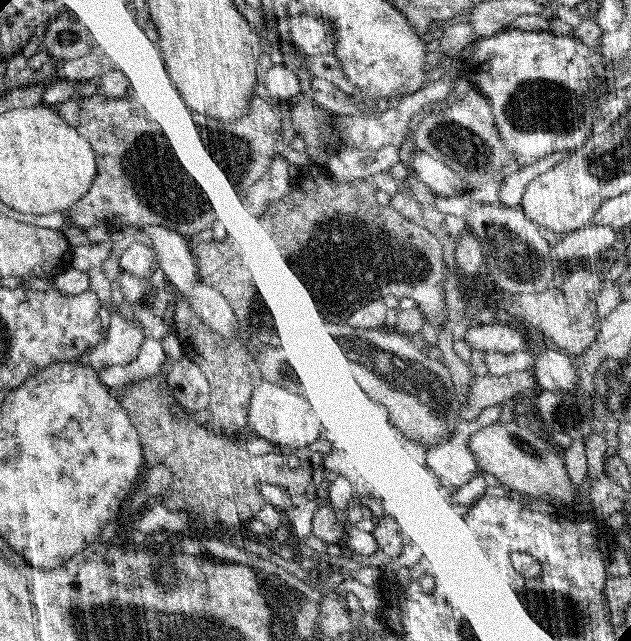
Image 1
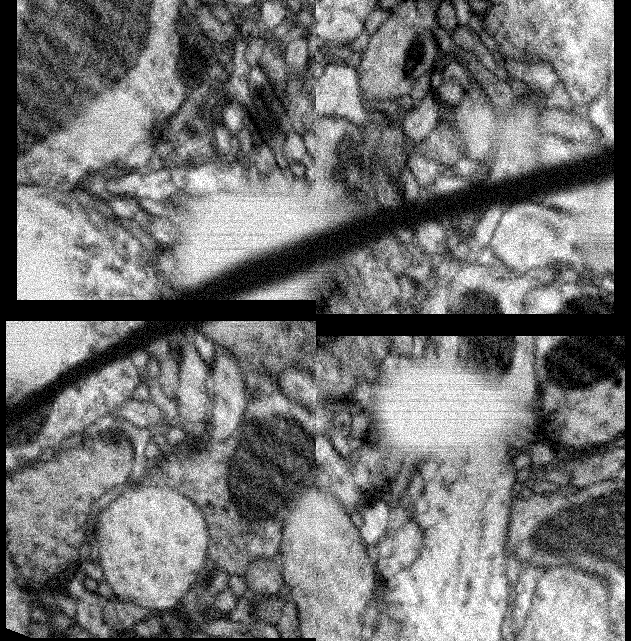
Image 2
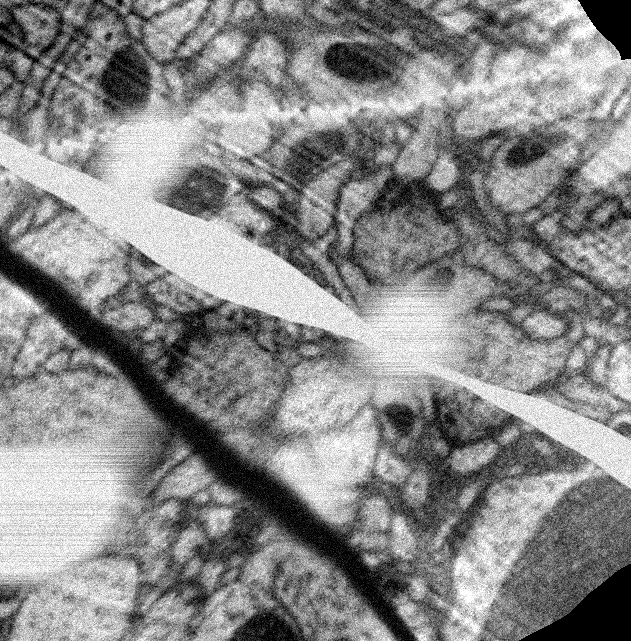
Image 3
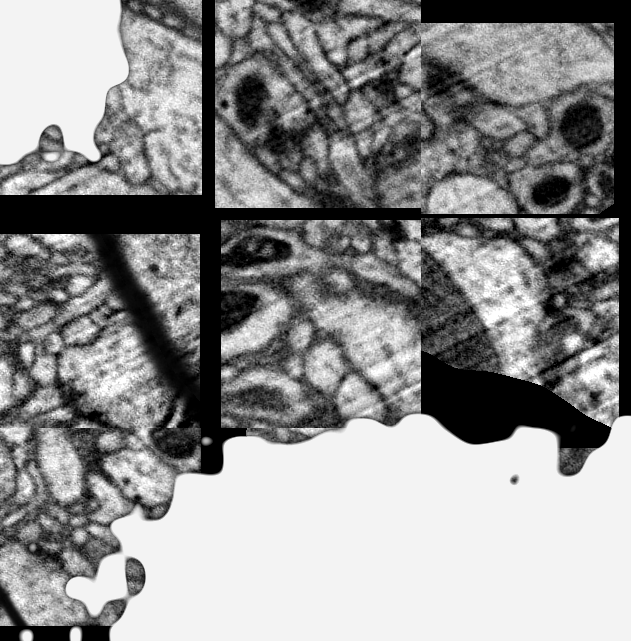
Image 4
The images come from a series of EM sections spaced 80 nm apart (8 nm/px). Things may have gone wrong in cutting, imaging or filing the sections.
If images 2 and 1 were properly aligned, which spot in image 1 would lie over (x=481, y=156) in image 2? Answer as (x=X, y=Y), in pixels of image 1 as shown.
(x=558, y=360)

